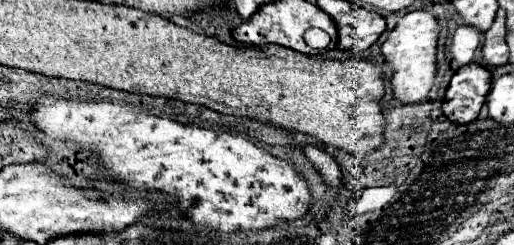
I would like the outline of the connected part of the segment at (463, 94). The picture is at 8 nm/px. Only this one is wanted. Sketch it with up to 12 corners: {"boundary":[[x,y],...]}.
{"boundary":[[480,64],[450,80],[442,112],[450,122],[476,120],[492,76]]}

